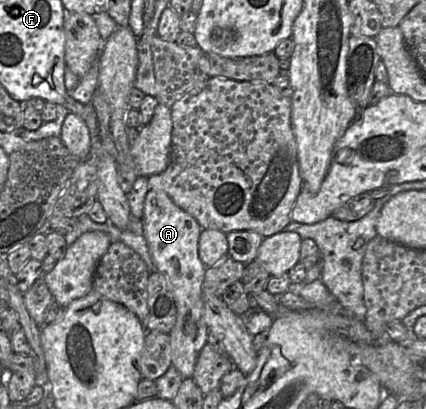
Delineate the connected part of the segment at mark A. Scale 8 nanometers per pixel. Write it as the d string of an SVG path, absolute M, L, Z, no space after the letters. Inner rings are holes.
M150 189L146 194L142 224L155 269L165 277L176 301L177 319L169 332L172 366L187 379L193 376L197 357L208 343L208 328L203 318L206 266L198 252L202 227L193 216L177 206L164 191L158 189Z

